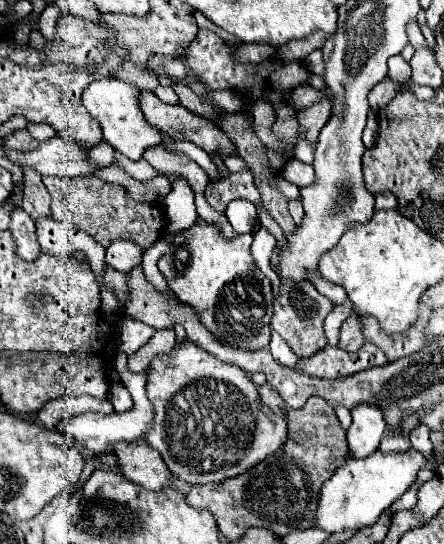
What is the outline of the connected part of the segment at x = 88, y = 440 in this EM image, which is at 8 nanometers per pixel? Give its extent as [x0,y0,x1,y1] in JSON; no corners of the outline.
[59,350,153,452]

